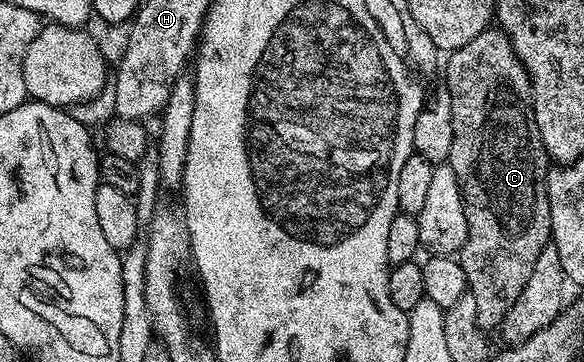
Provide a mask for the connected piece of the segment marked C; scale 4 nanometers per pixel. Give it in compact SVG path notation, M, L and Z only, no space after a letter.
M497 27L486 29L472 43L464 43L444 61L444 87L452 95L452 151L448 164L458 180L464 203L468 235L460 250L468 296L476 299L478 328L497 330L512 303L520 299L524 283L532 276L532 267L540 251L551 244L550 212L546 174L548 158L534 118L534 100L530 74L520 63L509 37Z

